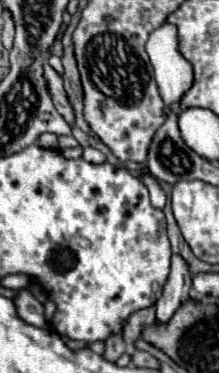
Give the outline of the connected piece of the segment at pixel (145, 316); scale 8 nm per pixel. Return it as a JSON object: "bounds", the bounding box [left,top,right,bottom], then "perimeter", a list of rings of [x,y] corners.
{"bounds":[123,305,155,345],"perimeter":[[[155,305],[135,311],[135,313],[129,315],[129,319],[127,319],[127,325],[125,325],[125,329],[123,329],[123,339],[125,339],[129,345],[133,345],[133,343],[139,339],[139,335],[141,335],[141,327],[153,325],[153,323],[155,323]]]}

